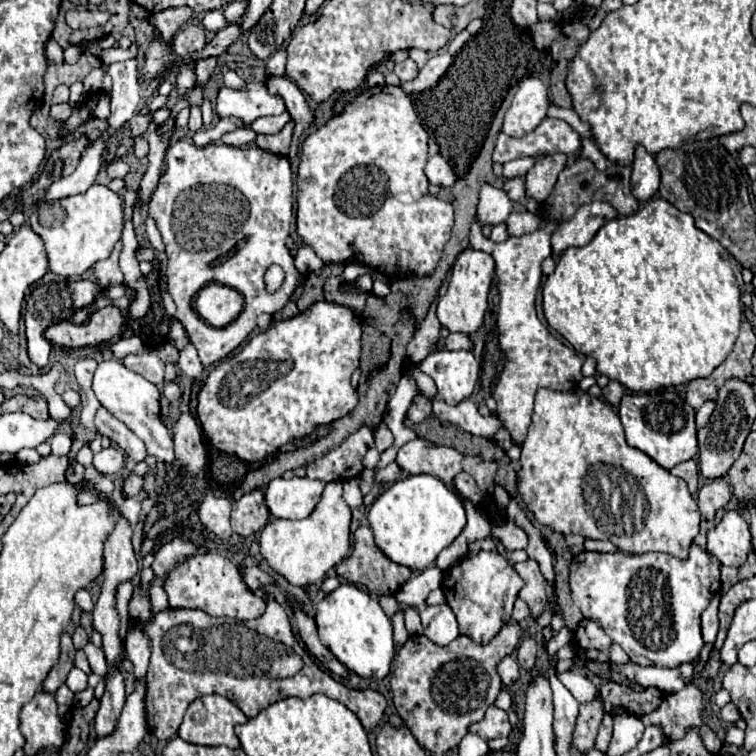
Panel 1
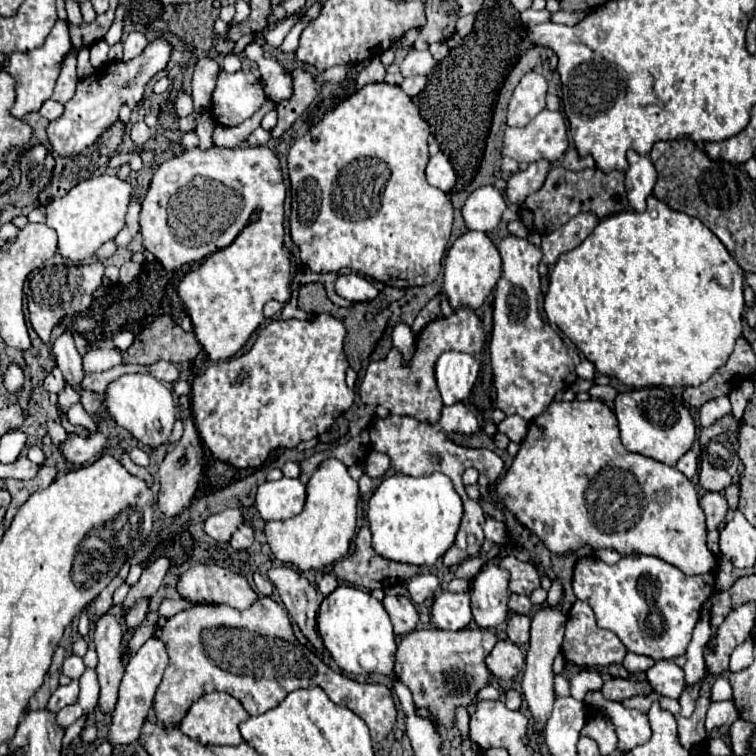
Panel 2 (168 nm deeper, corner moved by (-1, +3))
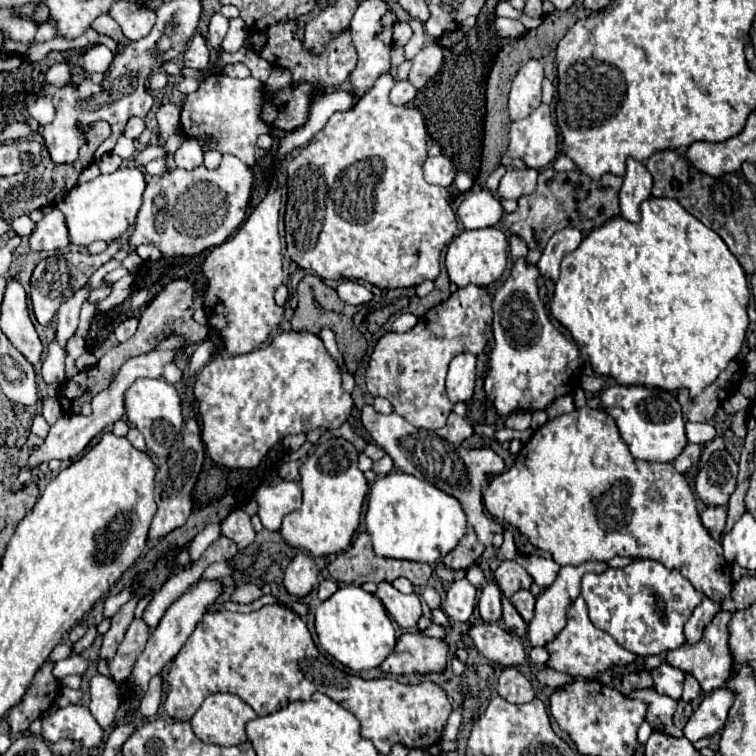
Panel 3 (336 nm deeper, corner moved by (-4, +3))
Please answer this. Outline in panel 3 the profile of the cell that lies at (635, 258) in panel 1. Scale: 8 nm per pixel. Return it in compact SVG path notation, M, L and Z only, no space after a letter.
M647 198L641 204L641 220L637 224L633 224L625 218L613 218L613 220L605 222L603 226L599 226L597 230L591 230L583 238L581 246L563 258L561 276L555 284L555 294L553 294L549 312L561 326L565 326L571 332L571 336L577 342L577 348L581 352L581 358L593 366L595 374L611 376L619 384L641 384L641 386L655 386L655 388L663 388L663 390L687 388L689 394L695 398L727 368L729 360L733 360L739 354L739 350L745 342L747 326L749 326L747 306L749 306L747 274L741 268L741 264L737 262L737 258L729 252L729 248L725 246L721 236L715 234L711 228L707 228L693 214L689 214L677 200Z

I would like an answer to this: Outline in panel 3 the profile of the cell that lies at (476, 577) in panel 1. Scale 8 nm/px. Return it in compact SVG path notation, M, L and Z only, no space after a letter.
M489 580L481 586L479 614L489 624L495 624L501 620L501 588L497 580Z

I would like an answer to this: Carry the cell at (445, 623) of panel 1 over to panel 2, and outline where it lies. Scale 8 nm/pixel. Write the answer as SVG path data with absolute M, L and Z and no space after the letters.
M442 592L434 598L432 624L440 630L462 630L472 622L470 596L466 592Z

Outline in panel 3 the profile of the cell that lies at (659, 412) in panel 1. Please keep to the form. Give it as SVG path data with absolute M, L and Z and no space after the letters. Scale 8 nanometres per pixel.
M611 386L601 392L601 406L619 426L619 434L633 458L649 462L673 462L687 446L681 404L673 392L647 386Z

